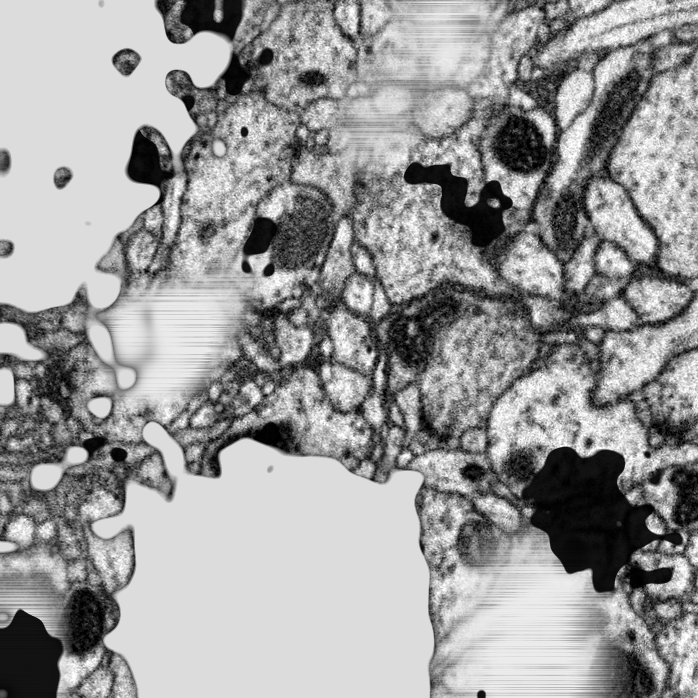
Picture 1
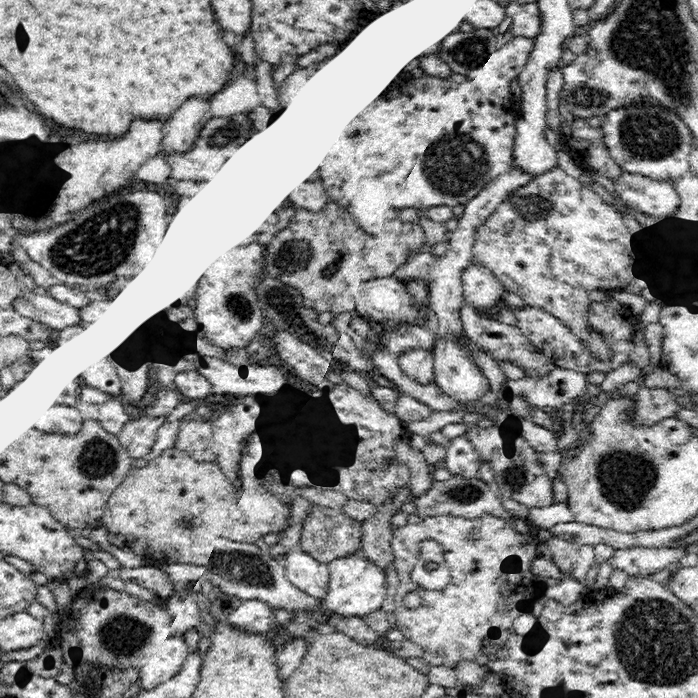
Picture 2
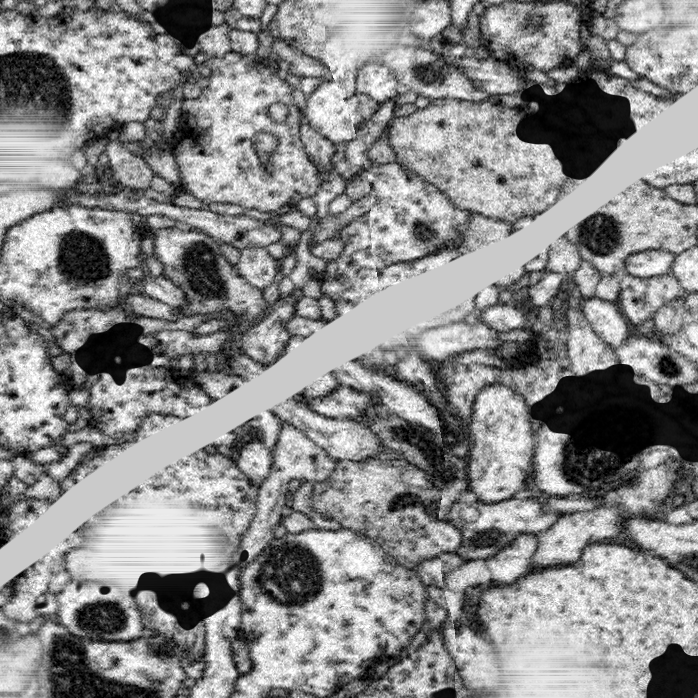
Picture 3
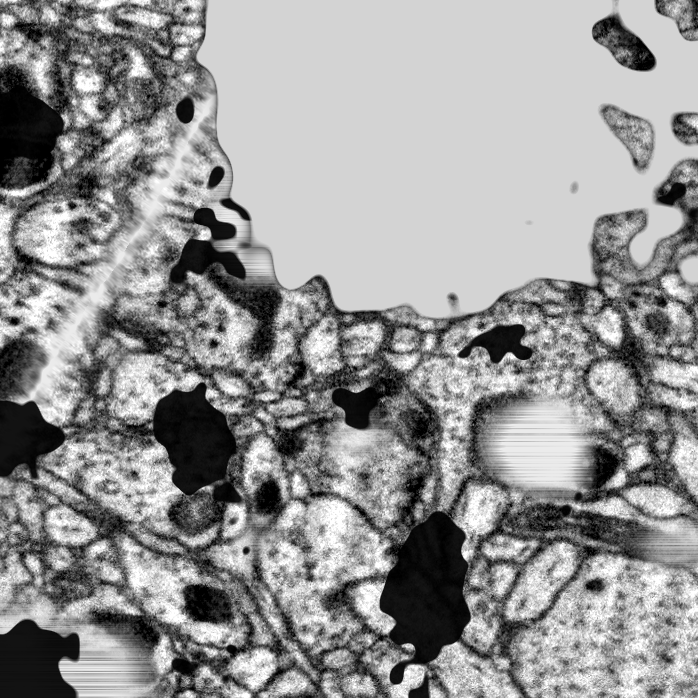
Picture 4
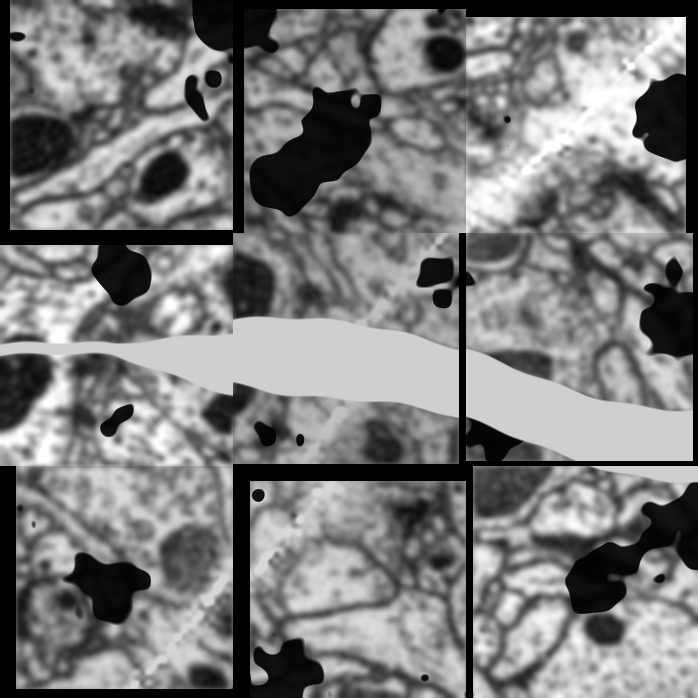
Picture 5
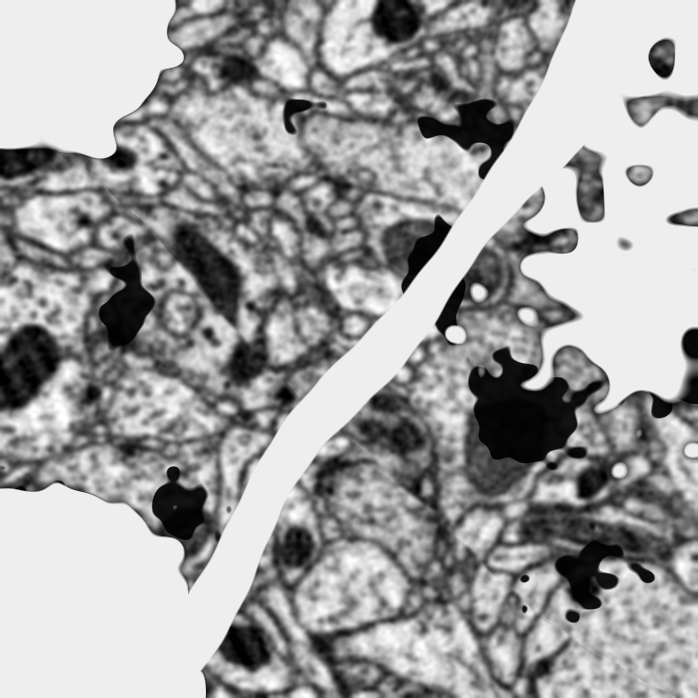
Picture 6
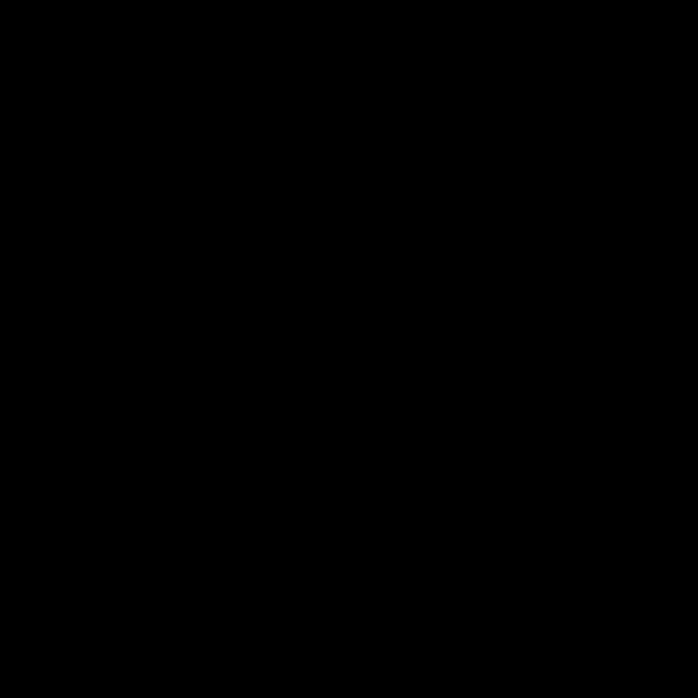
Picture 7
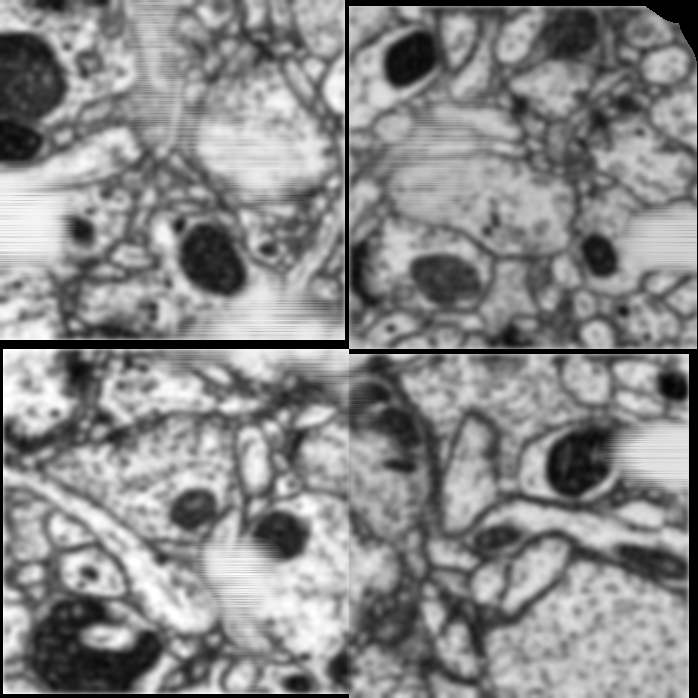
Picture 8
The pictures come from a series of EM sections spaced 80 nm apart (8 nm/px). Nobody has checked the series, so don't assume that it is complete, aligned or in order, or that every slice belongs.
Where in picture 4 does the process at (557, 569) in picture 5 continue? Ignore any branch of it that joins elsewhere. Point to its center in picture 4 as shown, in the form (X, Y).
(497, 547)

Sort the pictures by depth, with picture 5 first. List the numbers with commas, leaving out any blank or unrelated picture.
5, 6, 4, 1, 8, 3, 2

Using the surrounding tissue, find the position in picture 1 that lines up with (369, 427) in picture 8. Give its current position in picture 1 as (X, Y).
(428, 338)

